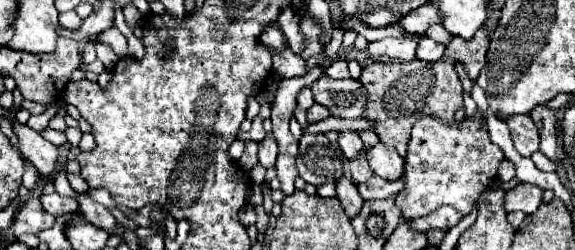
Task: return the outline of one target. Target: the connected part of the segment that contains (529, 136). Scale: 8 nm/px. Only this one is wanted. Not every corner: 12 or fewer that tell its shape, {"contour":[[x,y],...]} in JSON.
{"contour":[[529,115],[507,117],[515,149],[531,157],[537,145],[537,127]]}

